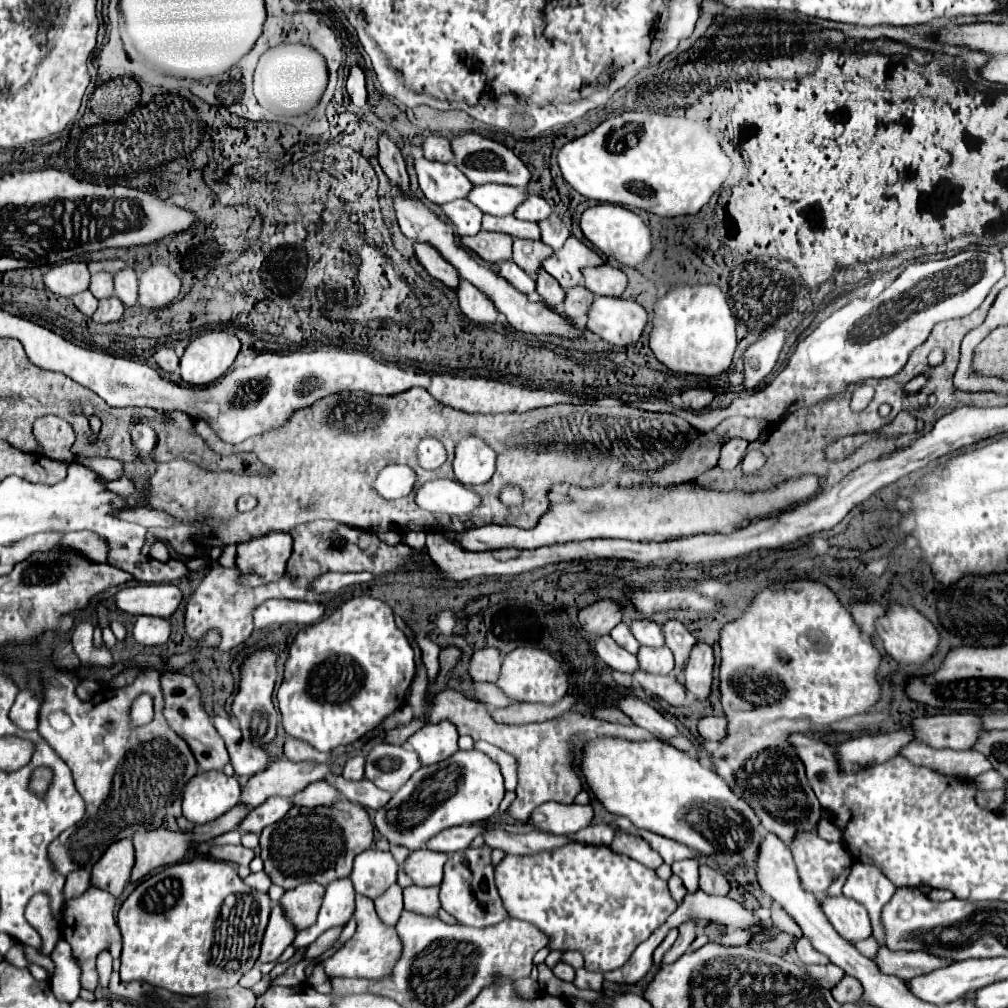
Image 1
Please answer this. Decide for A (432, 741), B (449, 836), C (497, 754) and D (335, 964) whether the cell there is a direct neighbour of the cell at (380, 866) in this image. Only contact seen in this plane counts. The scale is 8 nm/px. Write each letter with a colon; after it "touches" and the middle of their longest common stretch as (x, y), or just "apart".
A: apart
B: apart
C: apart
D: touches (365, 896)

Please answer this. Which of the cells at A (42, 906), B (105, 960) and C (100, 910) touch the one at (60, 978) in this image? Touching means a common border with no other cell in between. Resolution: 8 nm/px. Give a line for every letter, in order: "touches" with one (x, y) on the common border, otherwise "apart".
A: touches (55, 945)
B: apart
C: touches (74, 958)

